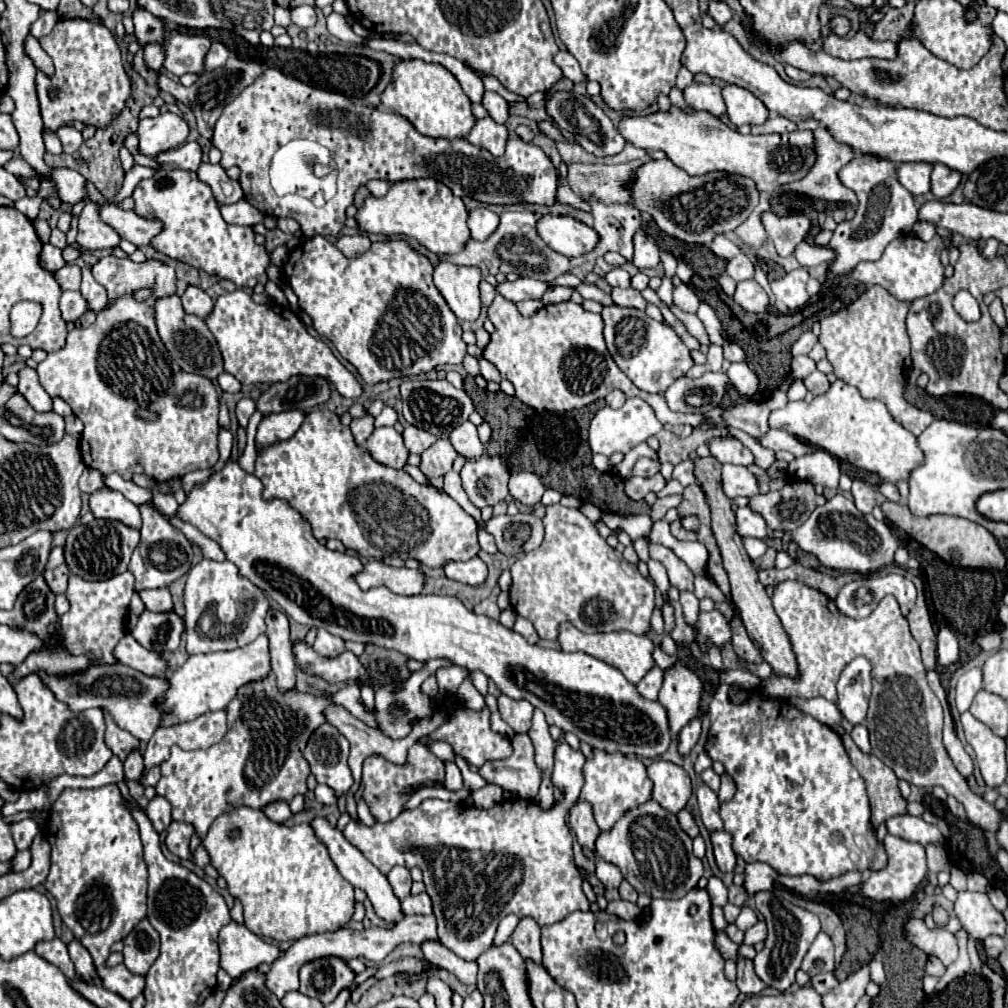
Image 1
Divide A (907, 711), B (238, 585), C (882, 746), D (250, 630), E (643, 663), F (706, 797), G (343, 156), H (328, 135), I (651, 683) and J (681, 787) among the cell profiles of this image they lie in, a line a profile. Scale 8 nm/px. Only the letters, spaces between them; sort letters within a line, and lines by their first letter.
A C
B D
E
F
G H
I
J

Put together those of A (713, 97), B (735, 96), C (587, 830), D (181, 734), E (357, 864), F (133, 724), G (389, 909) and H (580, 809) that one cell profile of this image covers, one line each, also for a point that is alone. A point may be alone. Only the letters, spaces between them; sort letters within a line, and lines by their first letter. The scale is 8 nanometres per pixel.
A
B
C H
D
E G
F

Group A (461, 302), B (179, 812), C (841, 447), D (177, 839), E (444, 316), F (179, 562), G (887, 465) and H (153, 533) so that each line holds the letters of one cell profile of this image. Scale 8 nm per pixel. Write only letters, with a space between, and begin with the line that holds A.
A
B
C G
D
E
F H

